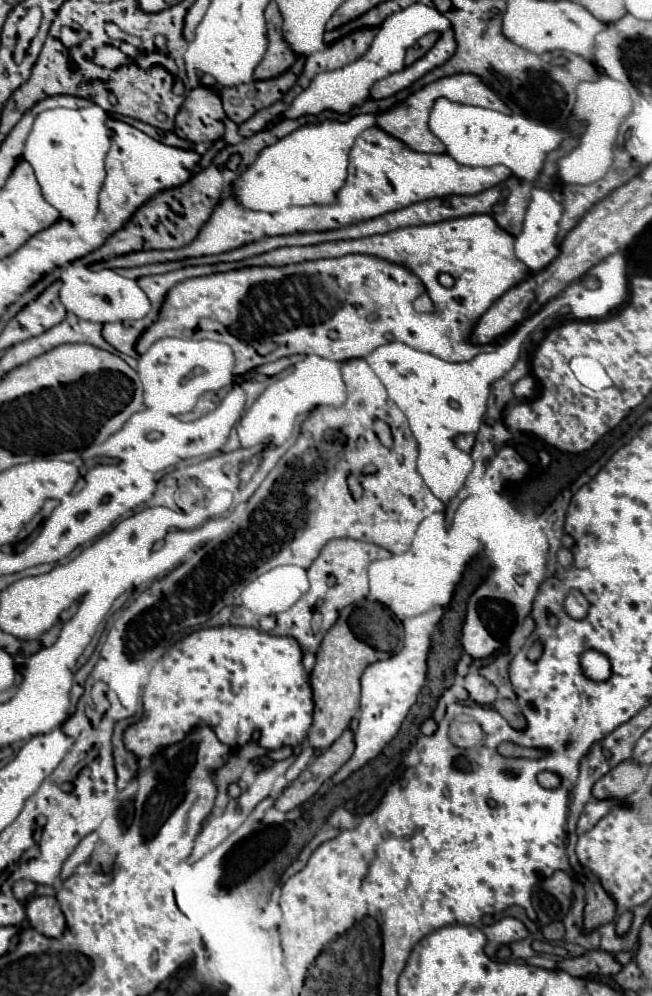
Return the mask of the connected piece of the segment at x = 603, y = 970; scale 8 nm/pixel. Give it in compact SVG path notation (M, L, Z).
M589 951L583 957L575 959L565 959L557 963L559 969L567 971L569 975L575 977L585 977L585 975L615 975L619 973L621 965L605 951Z

